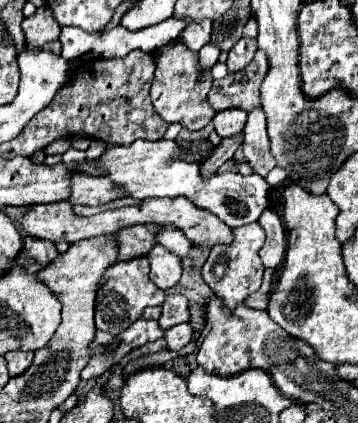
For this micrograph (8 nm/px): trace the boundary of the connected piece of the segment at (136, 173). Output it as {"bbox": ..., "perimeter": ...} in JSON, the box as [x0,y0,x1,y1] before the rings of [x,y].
{"bbox":[94,139,268,227],"perimeter":[[[172,139],[158,141],[134,141],[132,145],[112,145],[108,147],[94,163],[96,169],[102,171],[116,187],[120,187],[126,195],[136,199],[150,197],[188,197],[194,205],[212,211],[218,215],[228,227],[240,227],[258,221],[262,211],[268,207],[268,189],[264,177],[260,175],[240,175],[236,171],[216,173],[212,177],[202,177],[200,161],[182,159],[182,147]]]}

